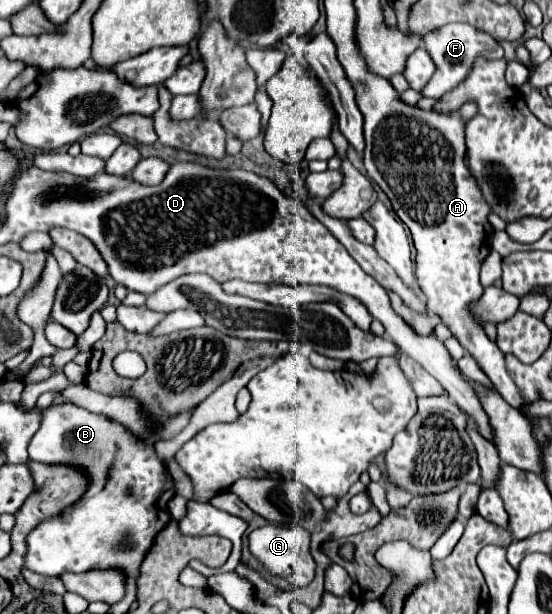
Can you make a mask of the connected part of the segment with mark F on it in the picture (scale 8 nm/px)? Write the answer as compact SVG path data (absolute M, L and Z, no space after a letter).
M446 24L430 32L428 36L424 36L424 46L428 48L428 54L432 56L432 60L436 62L436 76L432 76L432 80L422 90L426 98L442 98L446 92L454 90L464 80L464 76L472 72L478 56L486 60L498 60L504 56L502 46L488 32L482 32L468 24Z

